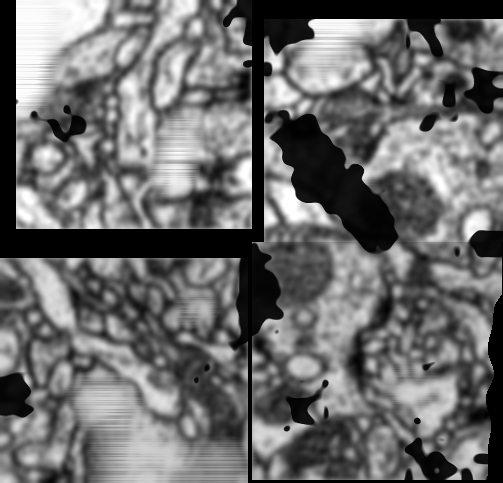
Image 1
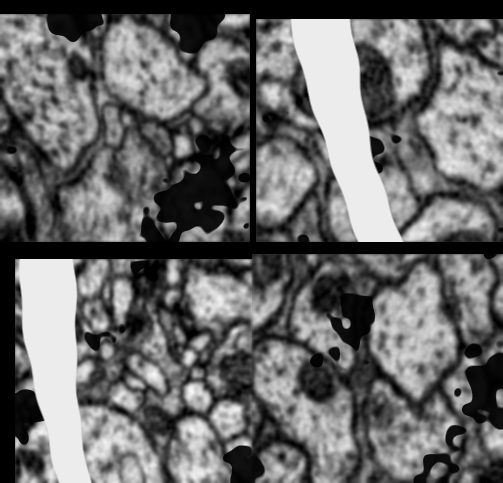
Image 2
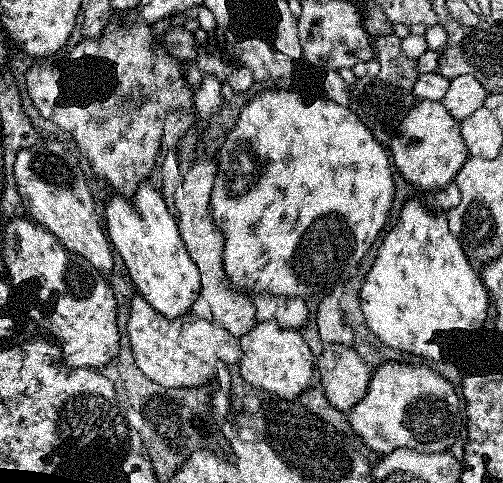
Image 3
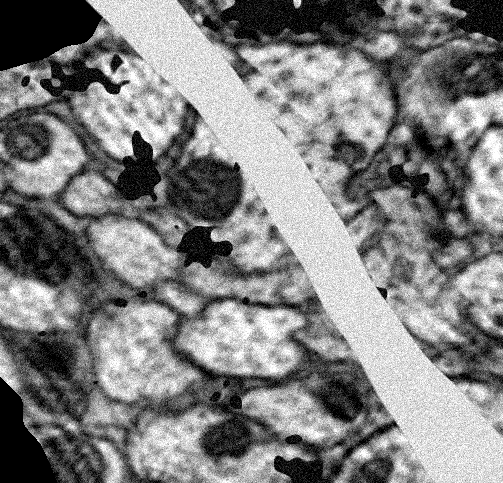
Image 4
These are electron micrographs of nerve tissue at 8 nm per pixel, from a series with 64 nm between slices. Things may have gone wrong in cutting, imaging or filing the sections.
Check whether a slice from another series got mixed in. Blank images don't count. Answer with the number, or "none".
1

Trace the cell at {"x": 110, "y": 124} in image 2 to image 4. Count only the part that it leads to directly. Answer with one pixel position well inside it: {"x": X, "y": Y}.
{"x": 453, "y": 251}

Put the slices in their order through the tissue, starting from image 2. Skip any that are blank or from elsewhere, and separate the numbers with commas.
2, 3, 4

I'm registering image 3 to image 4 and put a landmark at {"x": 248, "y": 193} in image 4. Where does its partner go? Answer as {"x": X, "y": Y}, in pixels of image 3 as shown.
{"x": 307, "y": 217}

